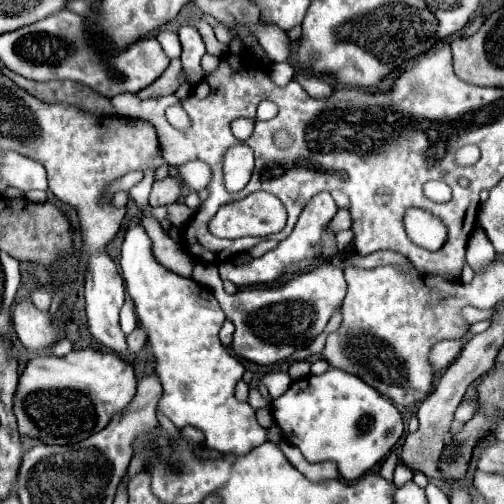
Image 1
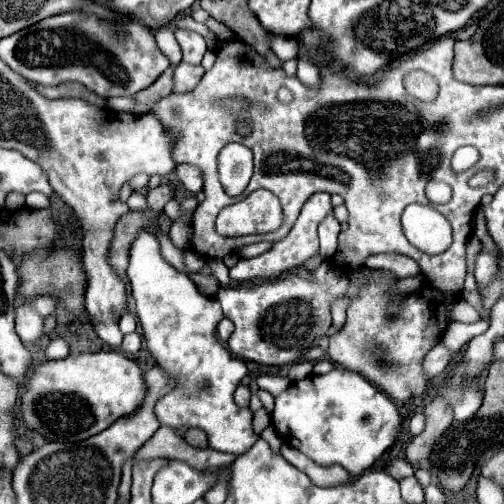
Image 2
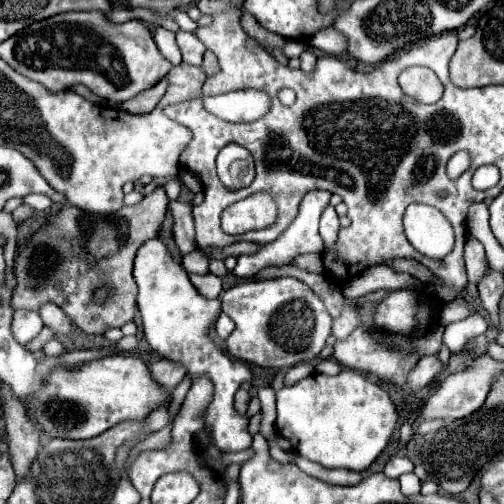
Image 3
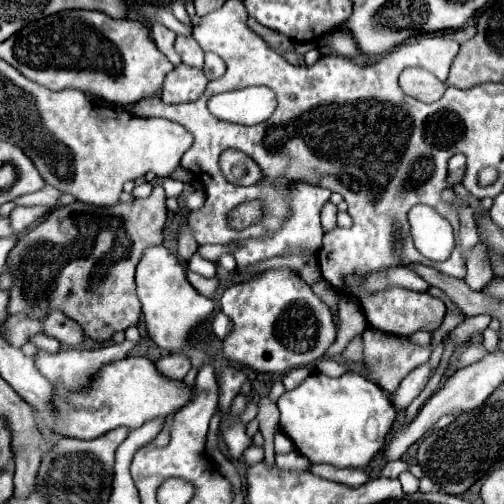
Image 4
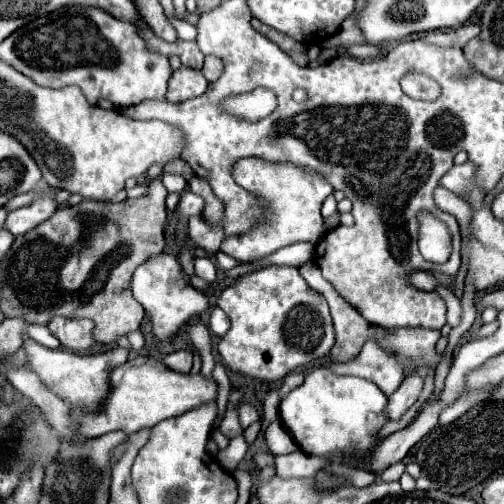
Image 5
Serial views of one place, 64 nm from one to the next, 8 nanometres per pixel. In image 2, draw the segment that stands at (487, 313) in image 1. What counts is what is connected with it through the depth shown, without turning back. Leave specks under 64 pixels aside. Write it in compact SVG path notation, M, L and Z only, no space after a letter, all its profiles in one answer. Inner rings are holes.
M460 298L452 306L452 310L448 312L448 318L450 320L460 320L460 322L476 322L480 318L480 314L478 312L472 312L472 306Z

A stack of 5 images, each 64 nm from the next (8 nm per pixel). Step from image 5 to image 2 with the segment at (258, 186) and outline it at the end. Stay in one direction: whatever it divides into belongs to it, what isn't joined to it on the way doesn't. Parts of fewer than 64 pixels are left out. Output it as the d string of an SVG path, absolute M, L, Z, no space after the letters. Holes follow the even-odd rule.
M242 144L224 146L218 156L218 174L228 195L240 195L252 178L252 152ZM316 192L314 196L310 196L306 200L306 204L302 206L302 212L298 216L298 220L294 222L292 230L288 232L286 238L278 240L272 244L272 248L260 256L254 258L240 258L238 264L234 268L229 269L230 278L238 280L238 282L250 282L254 278L274 278L278 274L282 274L284 270L296 268L302 262L306 262L308 258L312 258L314 254L318 254L318 238L316 238L316 228L318 224L324 220L324 216L332 210L332 202L330 202L330 194L326 192Z

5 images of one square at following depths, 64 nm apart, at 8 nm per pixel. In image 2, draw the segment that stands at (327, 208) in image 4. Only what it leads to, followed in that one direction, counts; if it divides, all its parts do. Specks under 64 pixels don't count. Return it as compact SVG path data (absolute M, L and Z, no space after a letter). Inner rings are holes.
M330 212L326 216L326 220L320 224L318 228L318 234L320 234L320 256L326 260L326 258L332 258L334 252L336 252L336 246L338 246L338 234L340 234L342 226L340 222L334 218L334 214Z

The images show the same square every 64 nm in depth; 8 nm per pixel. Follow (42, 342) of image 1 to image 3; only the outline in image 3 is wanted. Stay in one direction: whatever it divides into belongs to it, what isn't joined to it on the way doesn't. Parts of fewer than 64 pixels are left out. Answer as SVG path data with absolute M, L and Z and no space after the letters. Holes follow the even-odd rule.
M16 310L12 318L12 334L16 336L16 342L28 344L32 338L36 338L42 330L42 320L36 312L26 312L26 310Z

